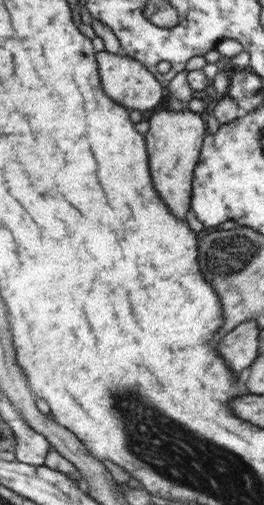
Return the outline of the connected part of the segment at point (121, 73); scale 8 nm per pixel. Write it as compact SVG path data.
M106 50L96 52L96 59L100 59L99 79L104 79L104 95L108 95L108 99L114 103L141 113L156 107L162 101L162 87L158 85L159 81L138 60L126 55L112 54Z

